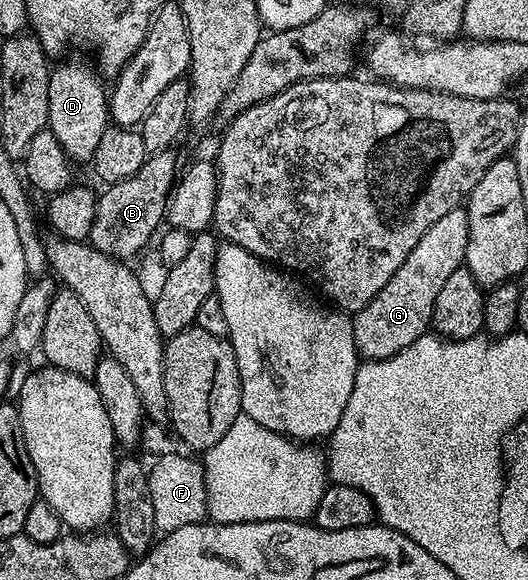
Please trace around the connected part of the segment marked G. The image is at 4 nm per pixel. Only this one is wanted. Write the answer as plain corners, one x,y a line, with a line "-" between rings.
465,208
448,211
444,219
436,219
428,231
424,231
420,243
412,247
408,259
384,283
384,287
363,309
353,314
354,338
359,358
368,361
388,359
408,343
416,343
431,328
436,307
436,295
452,276
452,271
463,268
468,251
468,215

